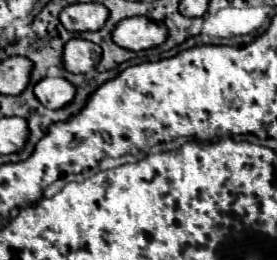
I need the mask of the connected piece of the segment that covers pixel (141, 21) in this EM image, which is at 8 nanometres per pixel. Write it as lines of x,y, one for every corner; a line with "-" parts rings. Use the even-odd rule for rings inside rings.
132,16
124,18
112,30
114,44
128,48
128,50
146,50
152,46
160,46
168,36
164,24
158,24
146,16

